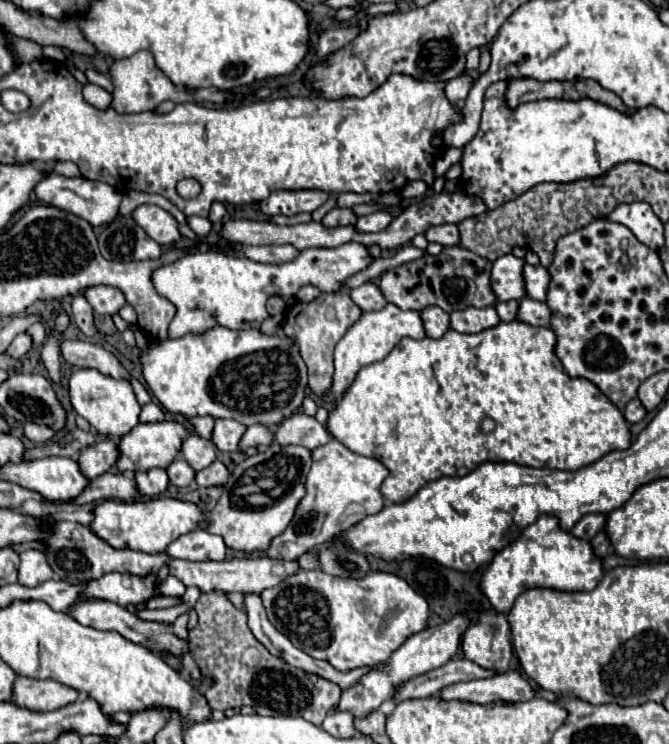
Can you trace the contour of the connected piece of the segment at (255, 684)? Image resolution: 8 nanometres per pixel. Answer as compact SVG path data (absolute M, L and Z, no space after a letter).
M217 591L201 593L199 601L195 603L195 611L199 615L199 623L189 631L189 645L191 645L191 657L199 665L201 673L213 679L213 685L203 693L211 709L225 711L229 707L251 705L259 715L295 715L315 725L321 725L325 715L335 707L335 703L339 703L341 689L335 683L321 679L317 675L309 675L297 667L287 665L279 657L273 657L249 631L245 611L235 609L223 593L217 593Z

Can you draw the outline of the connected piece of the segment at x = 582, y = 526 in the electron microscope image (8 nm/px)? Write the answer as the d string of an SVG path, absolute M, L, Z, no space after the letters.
M589 513L581 521L577 521L577 525L571 529L571 533L579 539L593 539L605 527L605 523L607 523L607 515Z

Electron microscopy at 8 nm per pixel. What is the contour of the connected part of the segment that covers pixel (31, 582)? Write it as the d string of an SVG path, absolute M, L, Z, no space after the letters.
M27 549L21 555L19 565L19 583L25 587L37 587L39 583L53 577L53 571L39 549Z

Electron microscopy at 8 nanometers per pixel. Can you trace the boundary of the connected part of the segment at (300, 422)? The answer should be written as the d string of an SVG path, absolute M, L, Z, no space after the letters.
M295 413L281 423L275 431L275 441L281 445L303 445L307 449L315 449L325 445L331 439L325 425L321 425L315 417L305 413Z

